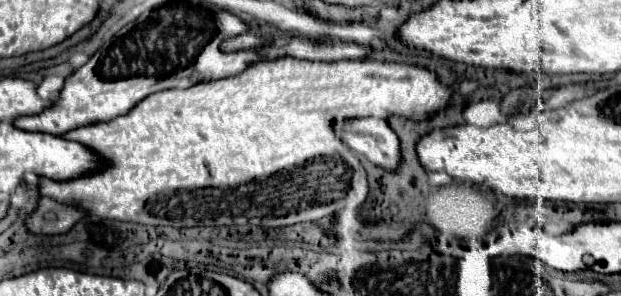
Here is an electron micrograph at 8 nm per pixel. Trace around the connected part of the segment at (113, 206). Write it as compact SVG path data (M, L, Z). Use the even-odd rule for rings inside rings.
M295 57L259 61L235 77L197 83L189 89L153 93L137 103L127 115L65 133L65 139L95 149L107 161L107 169L63 183L41 179L41 195L61 203L87 207L89 213L97 217L145 225L285 227L317 221L337 213L351 201L359 201L361 205L369 193L363 165L335 135L335 125L339 121L355 117L381 117L387 121L393 115L409 121L425 121L429 119L429 113L447 109L451 95L453 91L443 85L433 71L421 65L373 59L323 63Z

